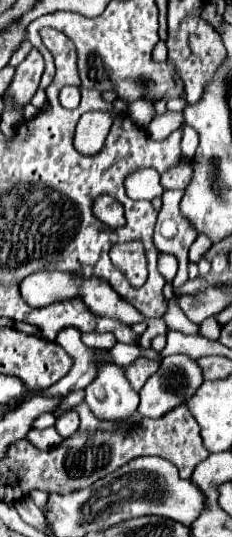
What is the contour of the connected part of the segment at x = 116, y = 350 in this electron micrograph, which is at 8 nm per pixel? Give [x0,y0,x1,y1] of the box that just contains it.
[108,342,160,367]

